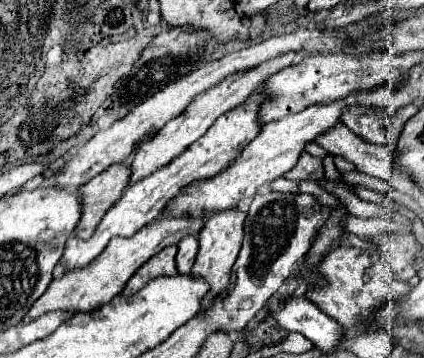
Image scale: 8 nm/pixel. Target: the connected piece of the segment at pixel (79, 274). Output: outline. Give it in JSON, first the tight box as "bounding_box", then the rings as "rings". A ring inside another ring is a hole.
{"bounding_box":[23,218,203,324],"rings":[[[163,218],[147,224],[131,238],[115,238],[105,248],[101,256],[97,256],[87,268],[79,268],[77,272],[65,272],[59,280],[51,280],[47,292],[29,308],[27,316],[23,318],[23,324],[29,324],[31,320],[37,320],[39,316],[47,312],[93,312],[95,308],[101,308],[103,304],[111,302],[117,294],[123,292],[129,278],[135,274],[135,270],[145,264],[151,256],[155,256],[165,246],[177,244],[183,236],[193,234],[197,236],[203,226],[203,218]]]}

